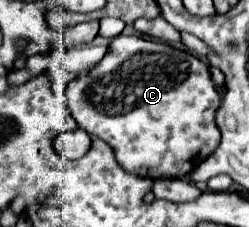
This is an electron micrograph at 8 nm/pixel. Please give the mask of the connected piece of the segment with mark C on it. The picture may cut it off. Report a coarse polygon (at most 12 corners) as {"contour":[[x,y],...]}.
{"contour":[[118,35],[52,93],[126,173],[178,179],[220,143],[208,65]]}

